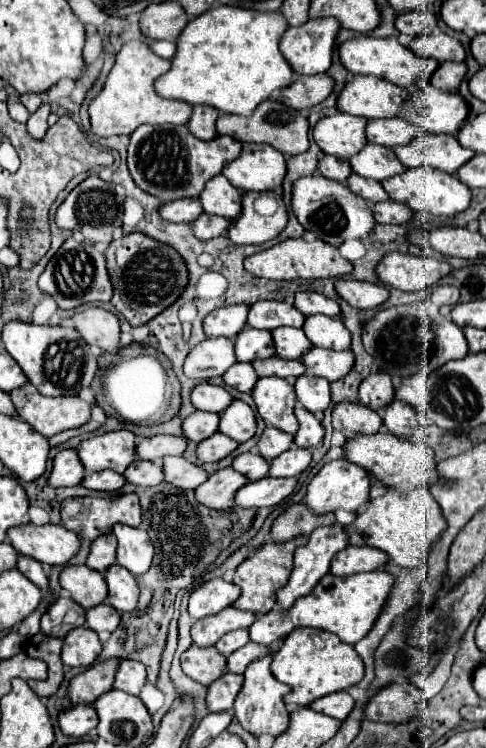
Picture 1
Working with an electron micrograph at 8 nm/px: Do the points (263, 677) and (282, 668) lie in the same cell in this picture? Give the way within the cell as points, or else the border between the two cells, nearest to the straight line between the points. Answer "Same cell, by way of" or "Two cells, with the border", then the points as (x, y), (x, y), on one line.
Two cells, with the border (279, 644), (278, 652), (271, 662), (271, 672), (273, 672), (277, 680), (290, 686), (290, 692), (284, 697), (286, 707), (290, 709)

